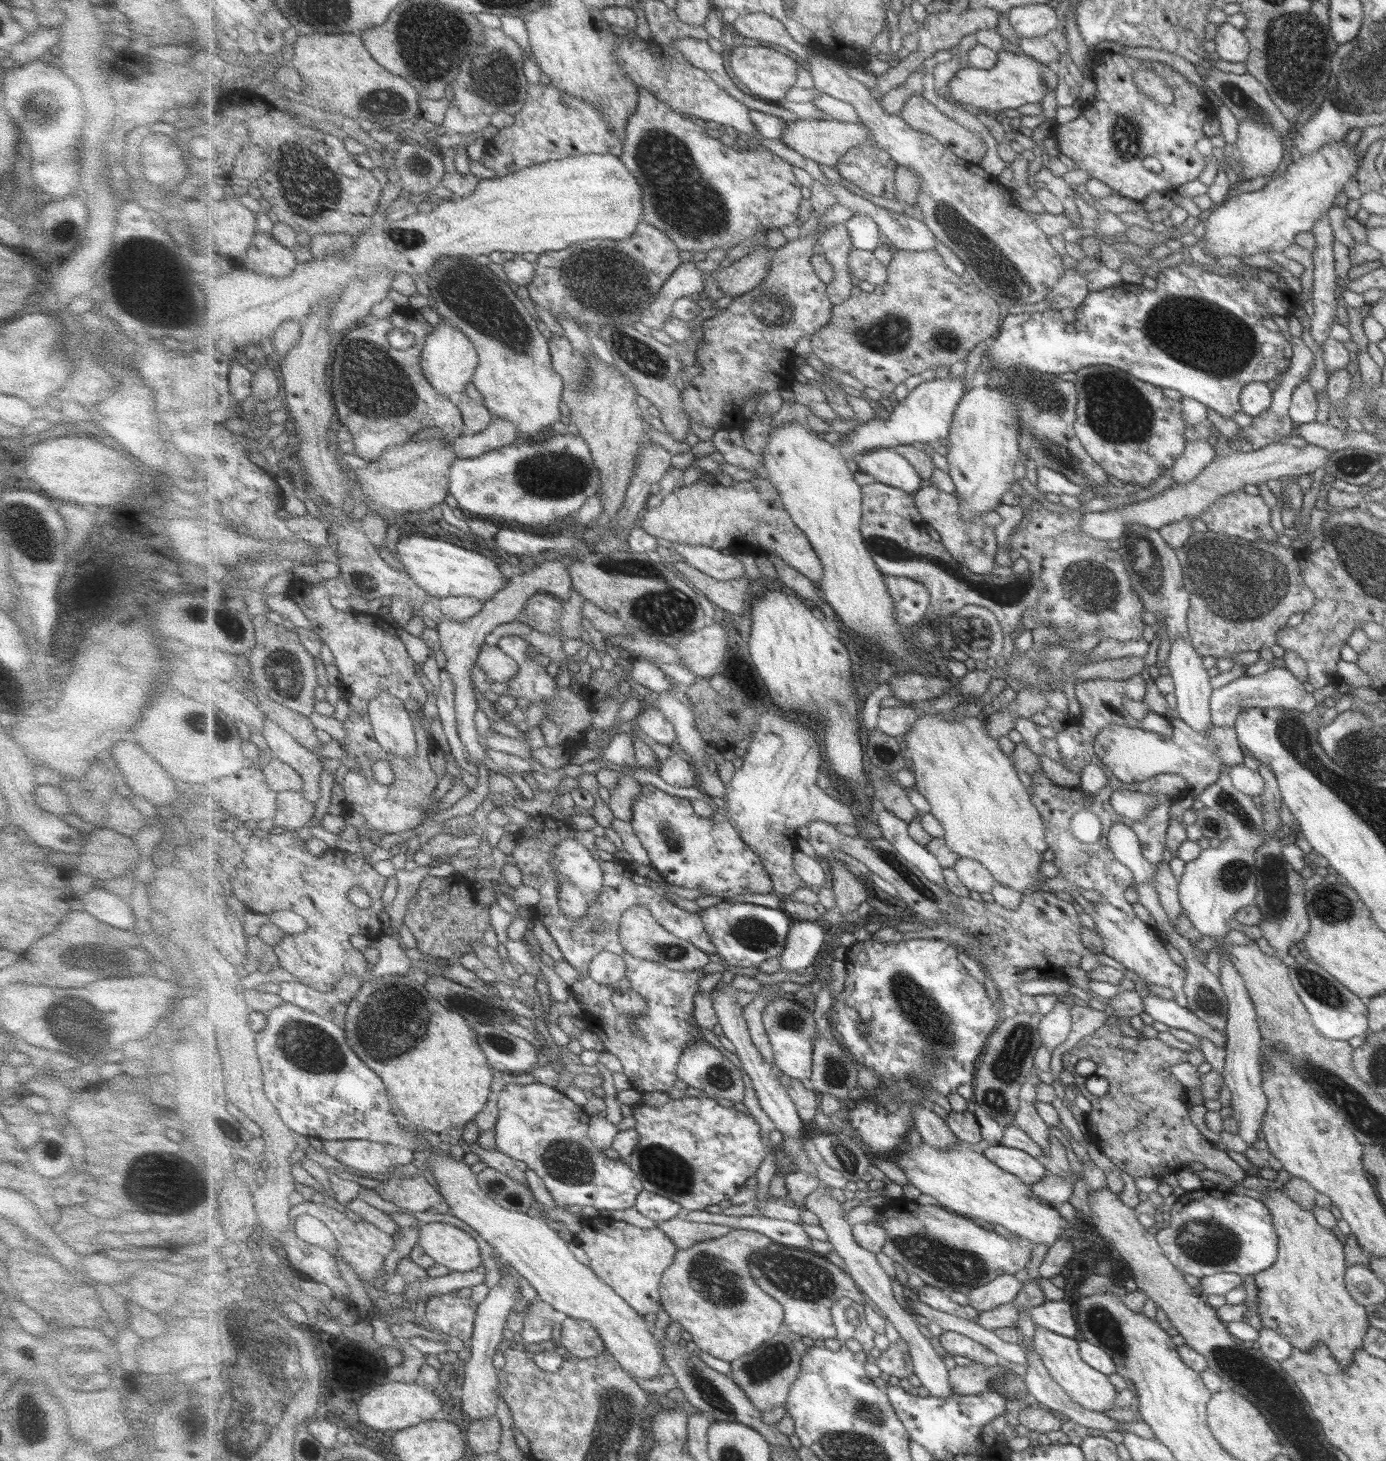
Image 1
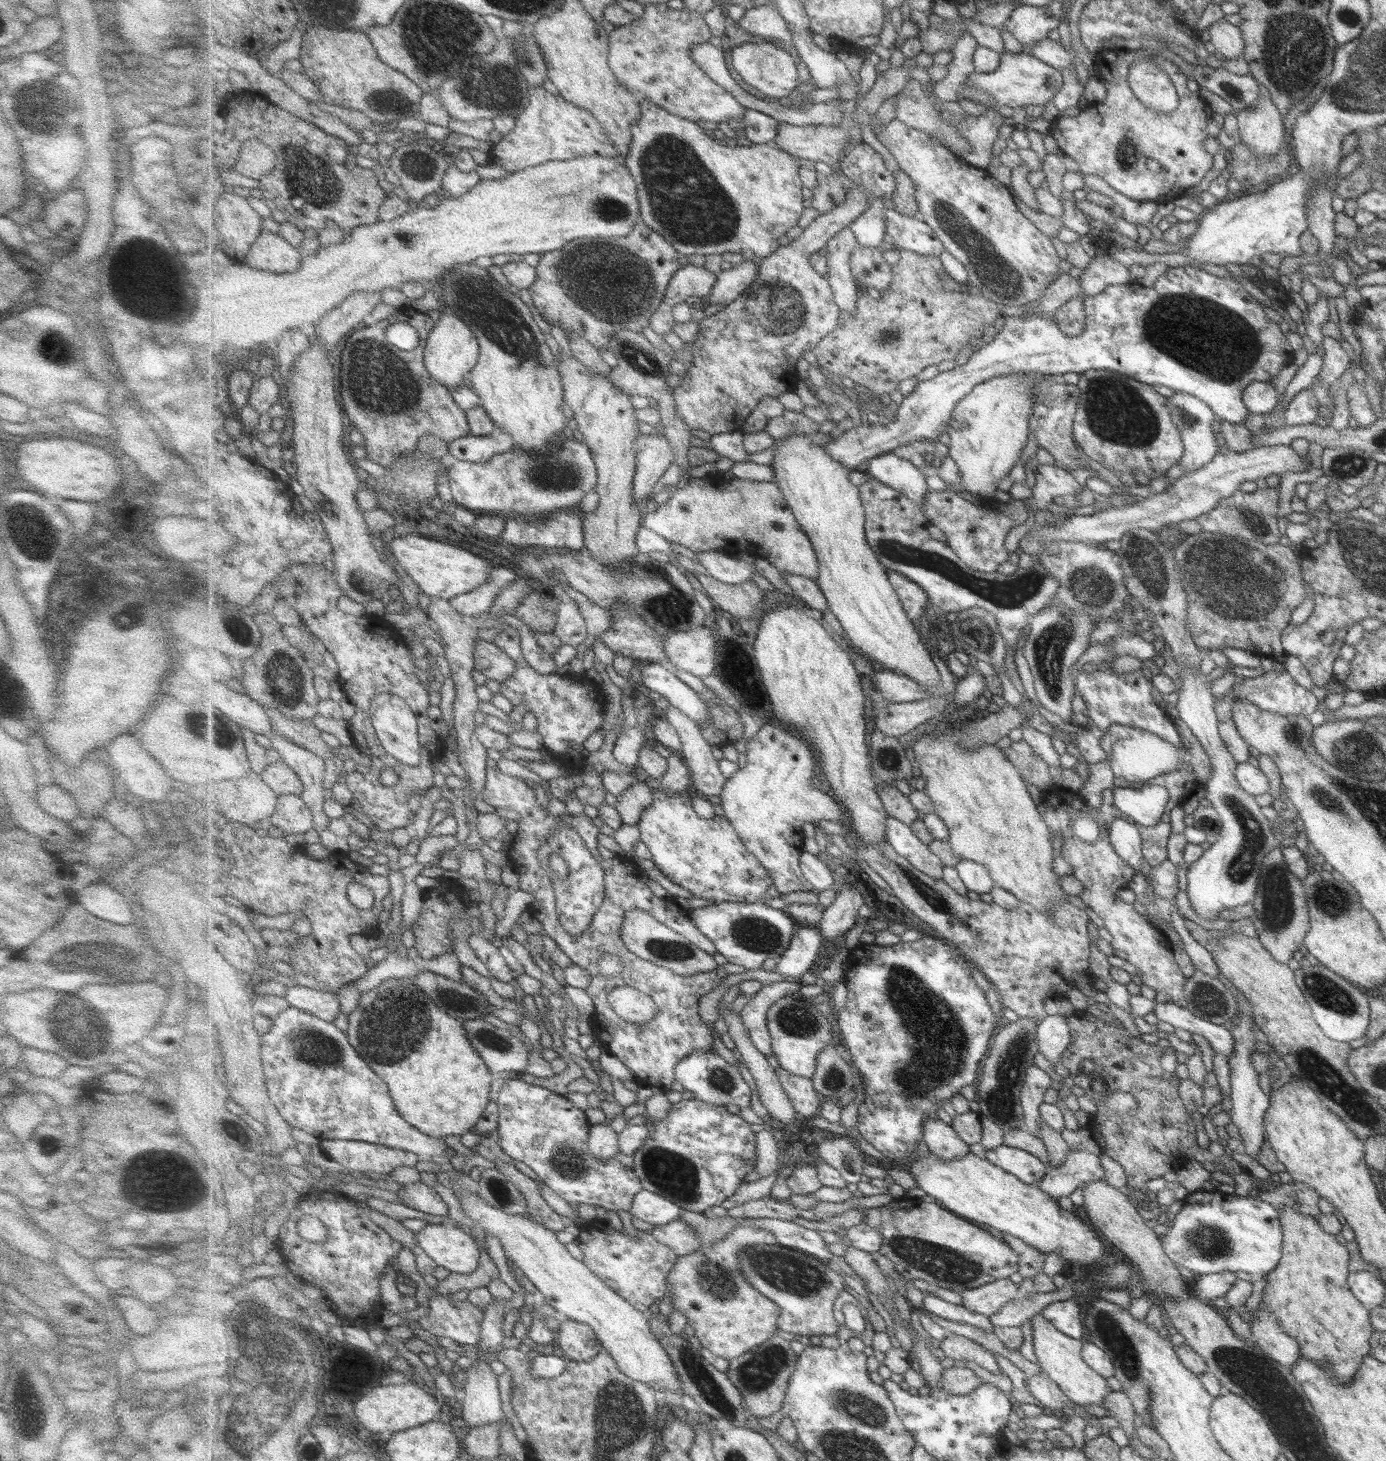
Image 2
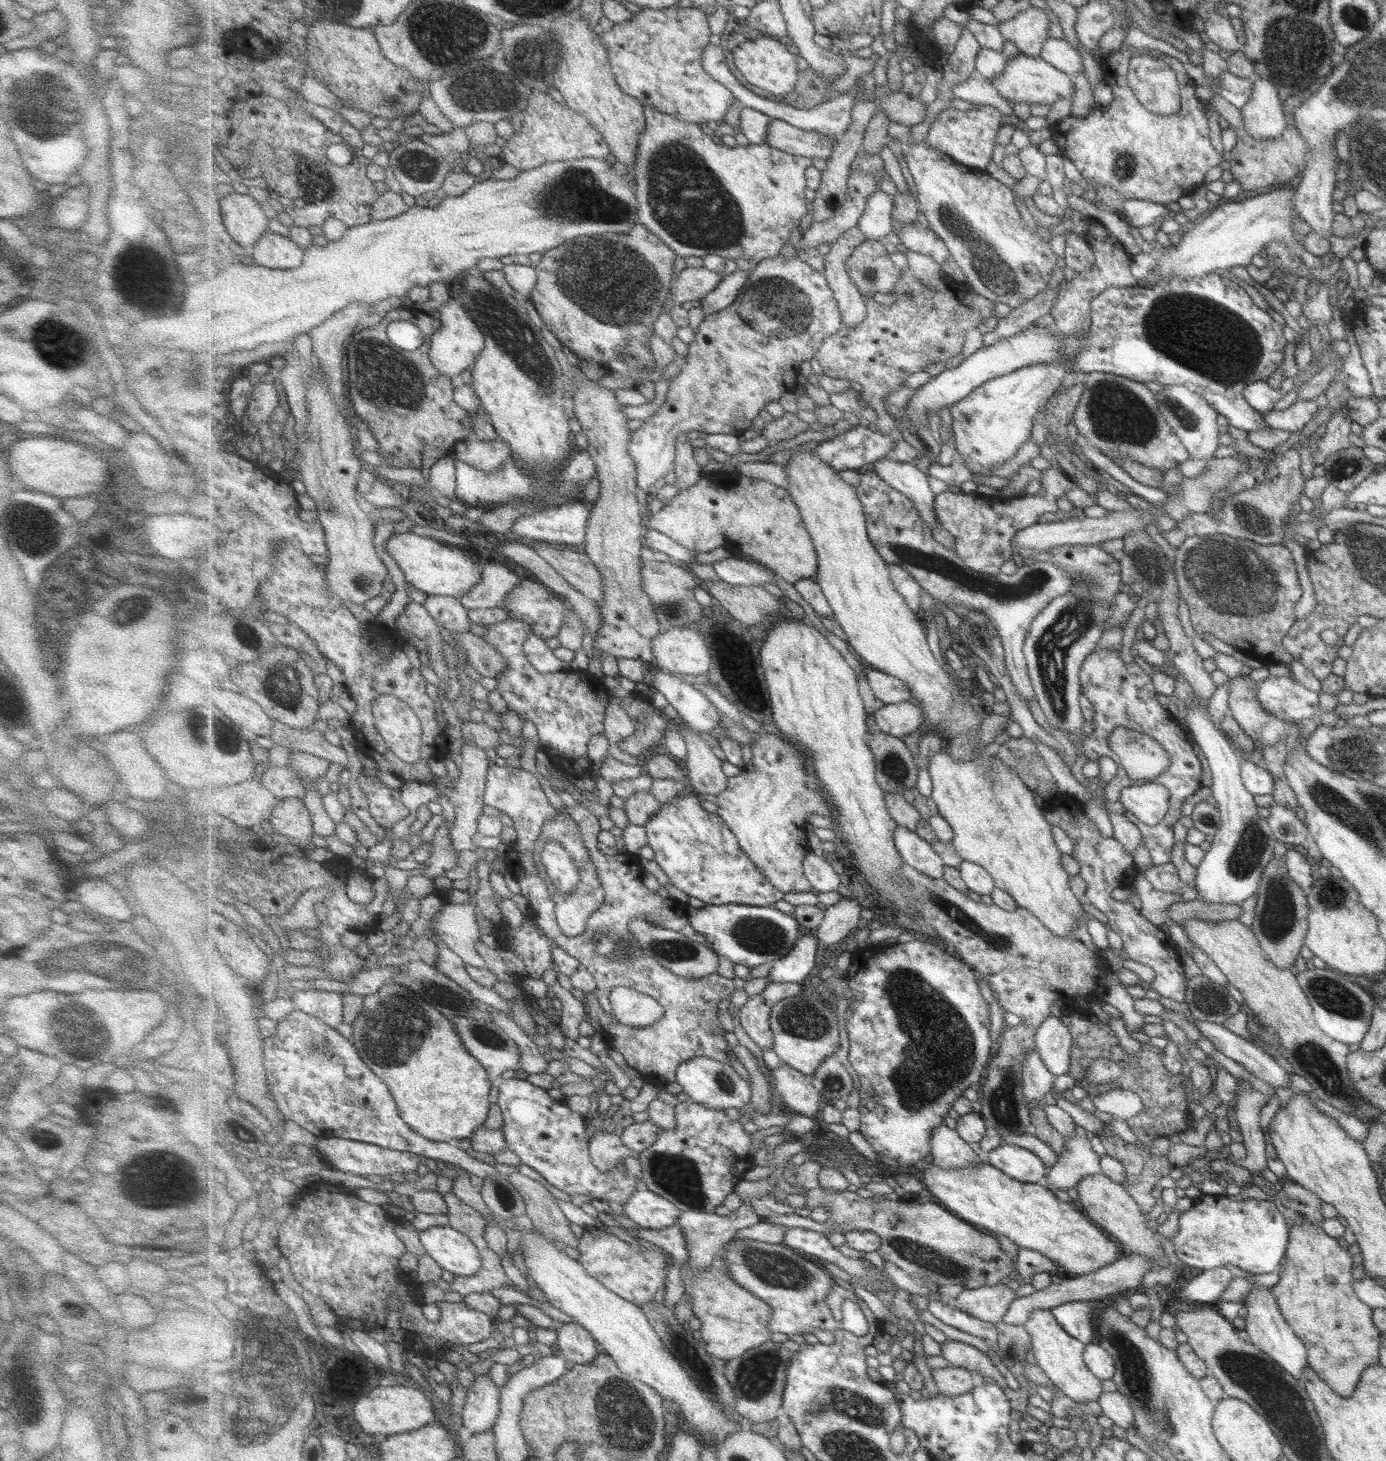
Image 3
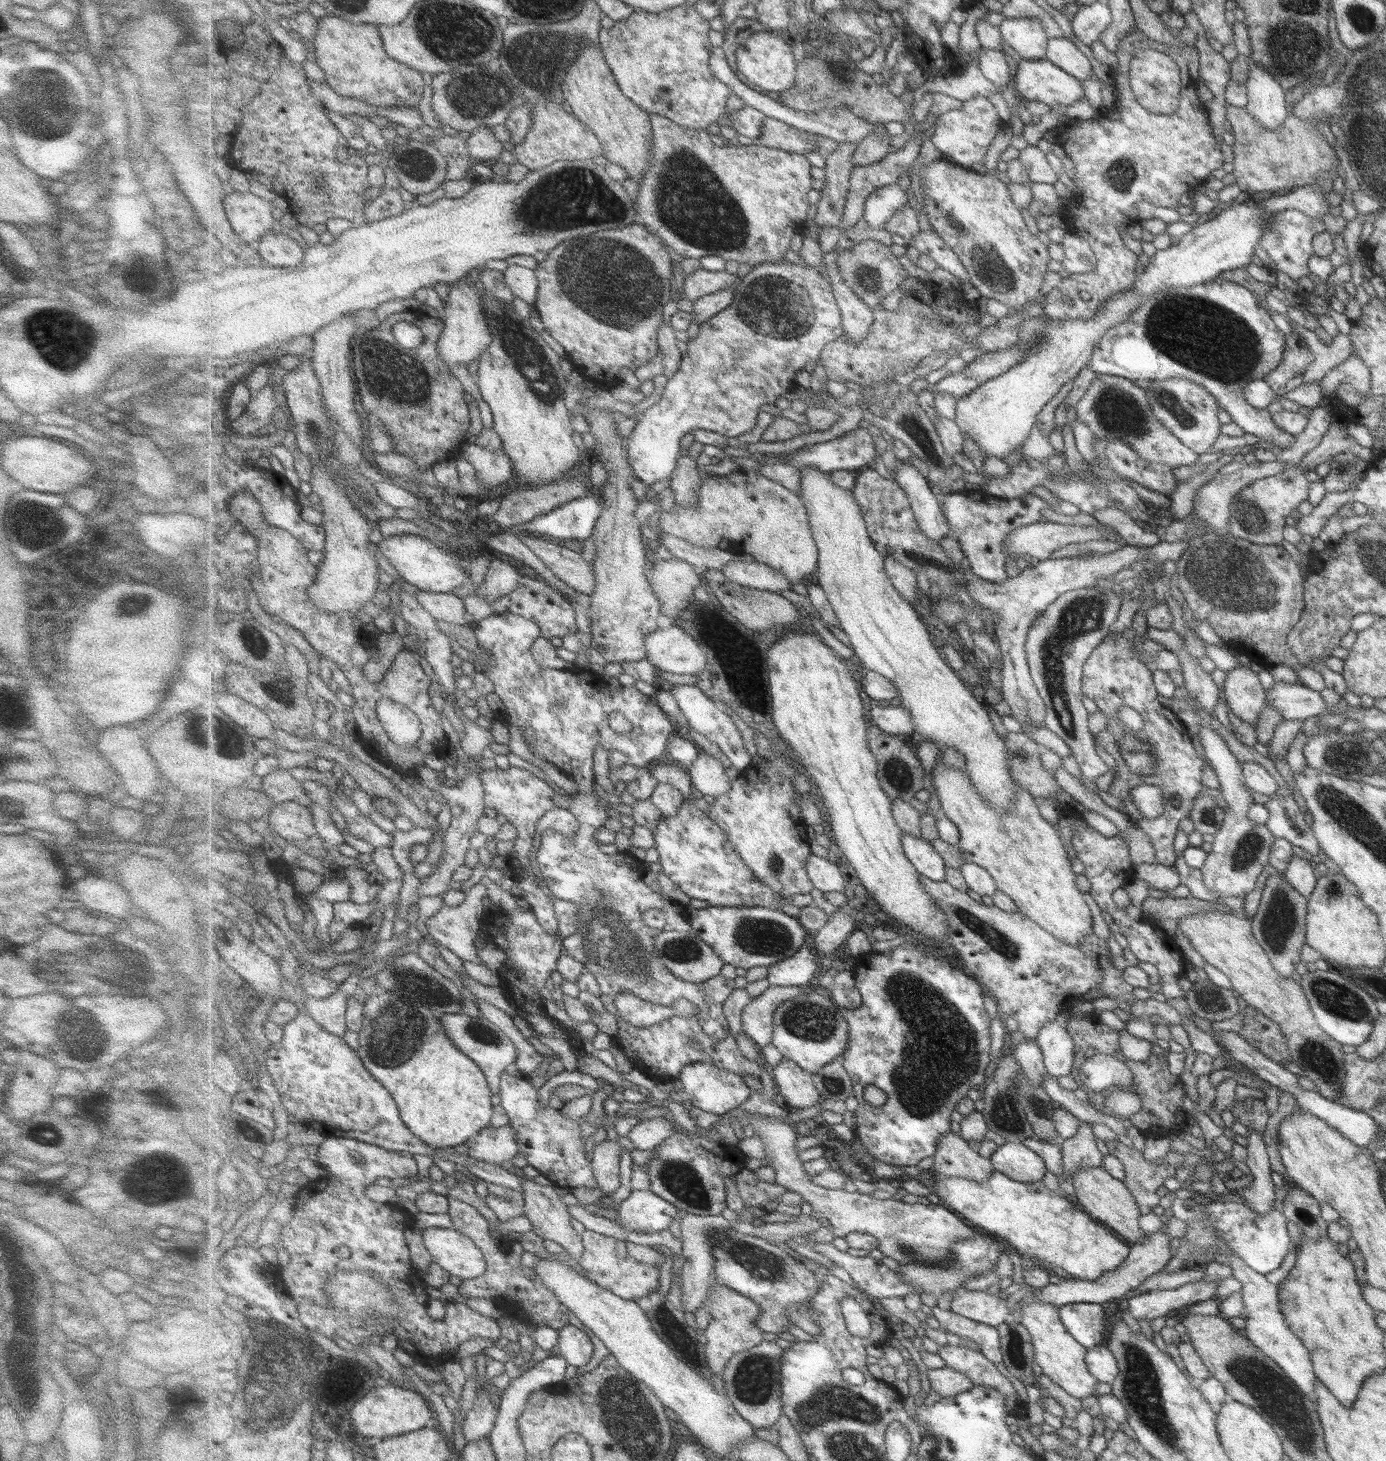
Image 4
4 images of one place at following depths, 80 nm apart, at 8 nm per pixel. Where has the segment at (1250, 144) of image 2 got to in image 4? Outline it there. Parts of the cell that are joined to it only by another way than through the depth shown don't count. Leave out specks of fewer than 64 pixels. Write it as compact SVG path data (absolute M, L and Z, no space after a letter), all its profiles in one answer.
M1253 65L1249 76L1242 84L1246 90L1244 109L1264 129L1274 129L1286 117L1284 90L1279 83L1263 72L1263 68Z

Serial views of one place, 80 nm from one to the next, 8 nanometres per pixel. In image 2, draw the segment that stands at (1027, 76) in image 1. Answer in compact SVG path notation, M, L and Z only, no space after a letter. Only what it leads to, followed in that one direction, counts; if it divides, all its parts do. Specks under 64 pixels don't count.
M1005 51L1002 54L999 71L991 73L973 73L967 79L964 86L960 88L960 96L972 100L970 94L977 89L981 89L984 93L989 94L992 101L999 104L1010 106L1013 108L1043 106L1047 102L1051 102L1055 95L1062 90L1064 82L1063 74L1058 69L1052 68L1049 64L1045 64L1039 57L1033 56L1030 52L1010 53Z

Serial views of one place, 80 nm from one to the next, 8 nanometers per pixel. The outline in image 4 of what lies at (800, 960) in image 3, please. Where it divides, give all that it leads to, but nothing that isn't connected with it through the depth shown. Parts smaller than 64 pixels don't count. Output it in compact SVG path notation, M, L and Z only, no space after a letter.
M811 940L795 956L768 967L766 979L773 986L802 987L805 990L812 985L817 976L817 959Z

